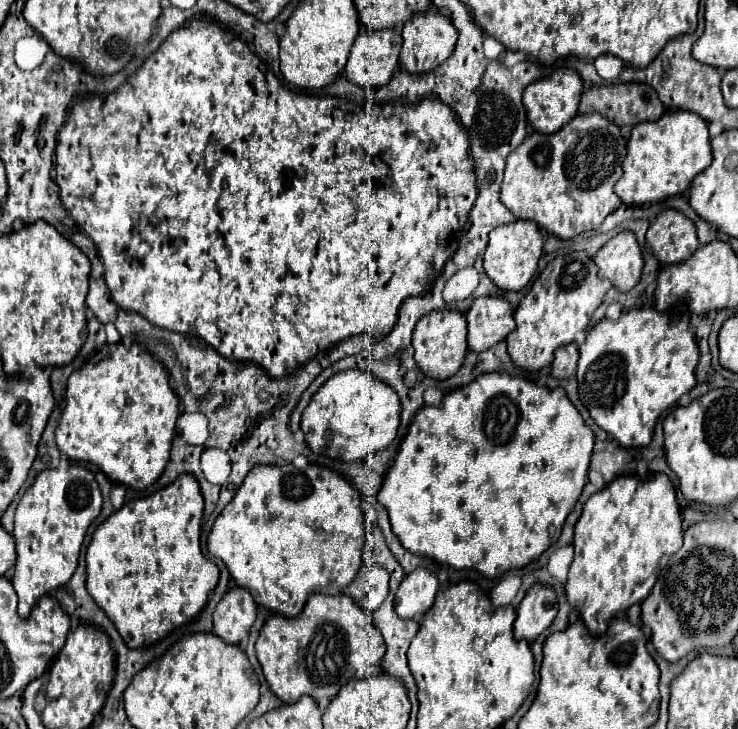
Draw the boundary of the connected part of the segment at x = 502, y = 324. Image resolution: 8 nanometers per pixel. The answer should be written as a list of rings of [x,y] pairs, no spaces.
[[[480,297],[466,313],[468,321],[468,347],[476,353],[490,349],[506,339],[516,327],[514,309],[502,297]]]

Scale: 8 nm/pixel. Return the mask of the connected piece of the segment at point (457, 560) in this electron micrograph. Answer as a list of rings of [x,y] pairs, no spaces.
[[[486,373],[474,379],[470,385],[460,387],[456,391],[450,391],[444,395],[440,405],[424,405],[418,415],[414,417],[406,439],[400,445],[400,451],[384,475],[382,489],[378,493],[378,501],[386,507],[392,531],[398,535],[402,547],[412,551],[414,555],[426,555],[432,557],[441,564],[446,564],[456,569],[476,569],[484,577],[498,577],[504,571],[510,569],[520,569],[528,565],[530,561],[538,559],[550,545],[552,545],[552,535],[554,539],[560,537],[562,525],[570,511],[574,509],[586,481],[588,481],[588,465],[592,457],[592,445],[594,445],[594,433],[590,427],[586,427],[582,415],[578,409],[570,403],[566,397],[564,389],[548,389],[540,387],[524,377],[510,377],[508,373]]]

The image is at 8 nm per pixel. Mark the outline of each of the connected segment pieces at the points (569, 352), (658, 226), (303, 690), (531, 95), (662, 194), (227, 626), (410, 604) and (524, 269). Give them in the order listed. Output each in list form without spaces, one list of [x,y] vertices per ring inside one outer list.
[[[570,343],[570,345],[562,345],[556,349],[554,353],[554,361],[552,361],[552,375],[558,379],[566,379],[572,377],[576,373],[576,363],[578,363],[578,345]]]
[[[664,209],[646,233],[646,243],[660,263],[682,263],[700,245],[694,223],[676,209]]]
[[[322,593],[310,595],[298,617],[272,615],[256,641],[264,677],[282,703],[296,703],[302,695],[332,699],[346,681],[368,677],[378,667],[384,649],[384,639],[368,611],[362,611],[348,595]]]
[[[558,69],[550,77],[530,83],[524,89],[522,101],[524,101],[526,115],[528,115],[528,121],[532,123],[532,127],[542,133],[554,133],[554,131],[560,131],[578,113],[580,95],[582,95],[582,77],[578,75],[578,71]]]
[[[666,111],[662,119],[638,123],[628,139],[624,175],[614,191],[626,205],[656,203],[686,191],[692,179],[712,163],[708,123],[692,111]]]
[[[232,587],[220,599],[214,611],[214,633],[226,643],[238,645],[248,637],[256,619],[256,603],[242,587]]]
[[[418,567],[418,571],[408,573],[396,595],[394,595],[394,611],[400,619],[420,621],[422,615],[434,605],[434,597],[438,591],[438,579],[428,569]]]
[[[514,221],[510,225],[496,227],[490,233],[490,241],[484,253],[484,271],[486,275],[504,291],[520,291],[524,289],[536,273],[538,259],[542,257],[544,237],[534,221]]]

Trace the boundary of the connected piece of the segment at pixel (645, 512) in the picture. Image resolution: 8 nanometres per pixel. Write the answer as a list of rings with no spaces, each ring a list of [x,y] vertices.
[[[656,473],[652,477],[652,481],[642,481],[634,475],[624,475],[624,477],[616,477],[612,483],[608,483],[602,491],[594,493],[586,505],[584,505],[584,511],[582,511],[582,517],[578,519],[576,527],[574,527],[574,561],[570,565],[570,573],[568,573],[568,581],[566,581],[566,597],[568,597],[568,603],[580,611],[590,635],[604,635],[606,629],[608,629],[608,621],[620,613],[620,611],[626,611],[628,607],[632,607],[634,603],[640,603],[646,599],[646,595],[650,595],[660,571],[666,567],[668,559],[682,547],[682,519],[680,519],[680,505],[676,501],[676,493],[674,493],[674,487],[670,483],[670,479],[664,475],[664,473]]]

